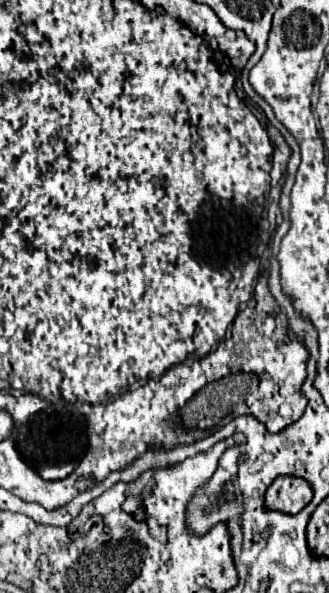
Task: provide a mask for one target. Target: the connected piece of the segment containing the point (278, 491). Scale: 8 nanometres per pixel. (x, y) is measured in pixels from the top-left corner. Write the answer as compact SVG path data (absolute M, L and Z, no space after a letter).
M279 476L265 494L265 506L285 514L301 512L313 498L311 484L299 476Z

